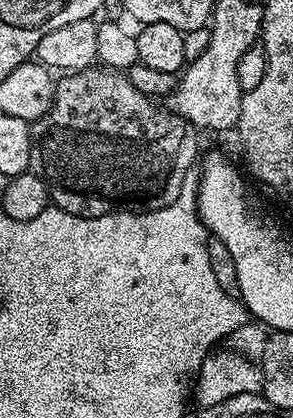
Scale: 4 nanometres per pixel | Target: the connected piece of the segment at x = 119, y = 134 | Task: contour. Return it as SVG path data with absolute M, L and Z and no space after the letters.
M105 68L76 70L57 79L54 107L30 128L32 136L32 172L44 180L51 203L57 209L81 218L99 218L124 210L142 212L146 186L154 182L154 174L166 174L178 142L182 142L183 118L157 110L151 99L132 88L125 73Z

